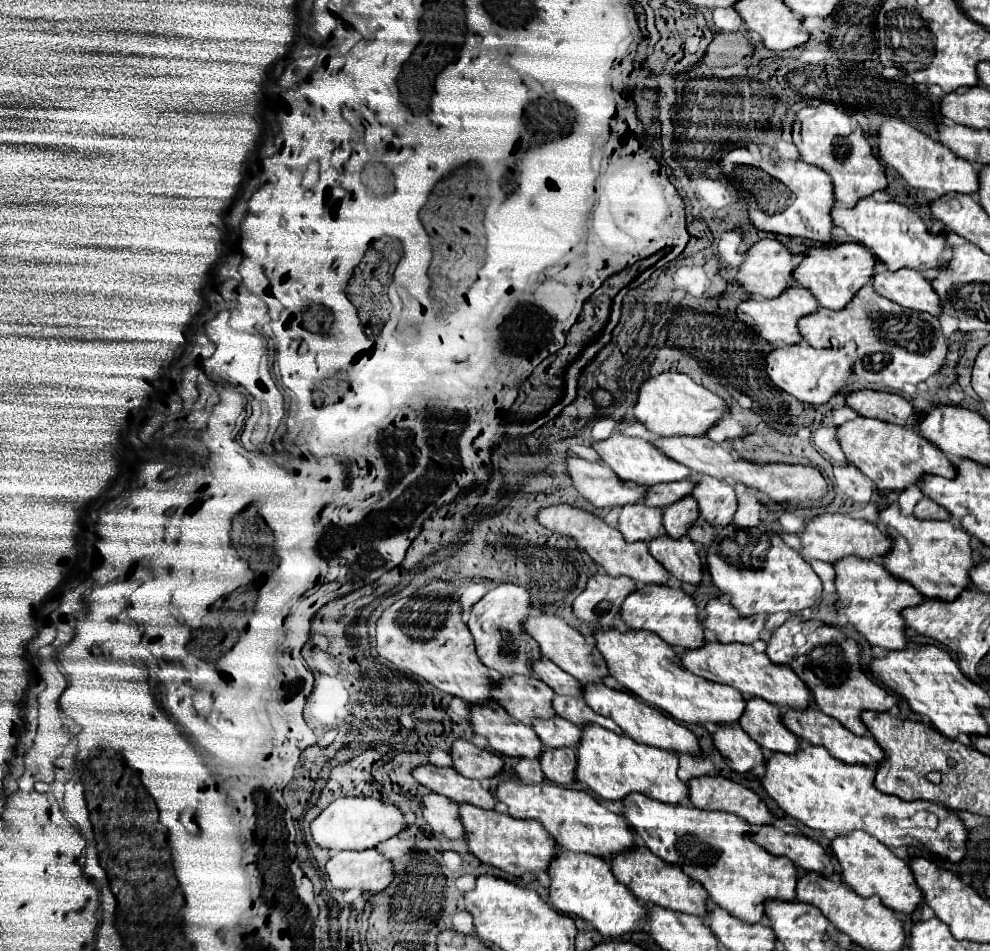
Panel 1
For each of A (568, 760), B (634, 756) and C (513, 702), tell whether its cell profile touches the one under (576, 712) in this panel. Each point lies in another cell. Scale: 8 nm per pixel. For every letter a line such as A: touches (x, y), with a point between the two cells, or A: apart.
A: apart
B: touches (601, 726)
C: touches (552, 704)

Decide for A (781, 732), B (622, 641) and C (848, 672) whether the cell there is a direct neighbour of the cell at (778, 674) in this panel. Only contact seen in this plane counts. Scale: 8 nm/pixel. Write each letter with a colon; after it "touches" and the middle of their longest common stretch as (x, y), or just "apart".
A: touches (766, 700)
B: touches (709, 678)
C: touches (795, 674)

